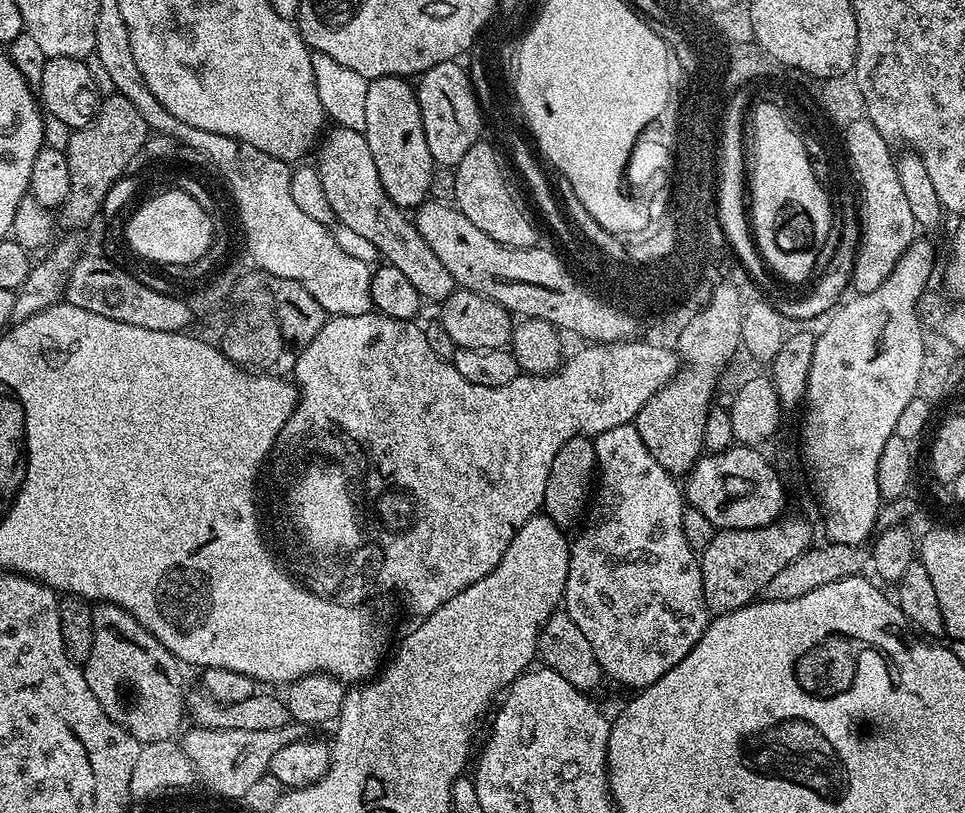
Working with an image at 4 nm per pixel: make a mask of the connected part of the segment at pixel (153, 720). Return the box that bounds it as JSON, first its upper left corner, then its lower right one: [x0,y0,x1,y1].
[82,603,186,745]

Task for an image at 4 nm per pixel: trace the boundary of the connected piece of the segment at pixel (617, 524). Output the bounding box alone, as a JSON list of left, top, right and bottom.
[562,423,710,690]

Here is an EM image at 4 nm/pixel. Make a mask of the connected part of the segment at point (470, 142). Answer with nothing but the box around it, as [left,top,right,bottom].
[415,60,482,169]

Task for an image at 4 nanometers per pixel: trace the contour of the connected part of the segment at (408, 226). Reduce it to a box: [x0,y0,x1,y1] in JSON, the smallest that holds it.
[314,126,457,301]

